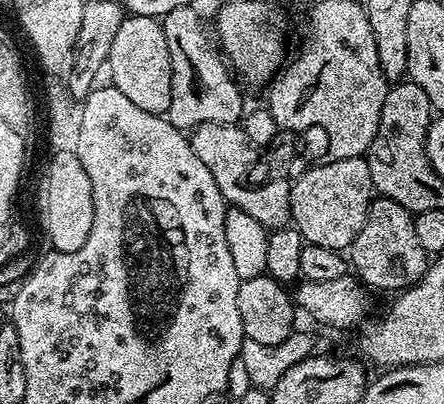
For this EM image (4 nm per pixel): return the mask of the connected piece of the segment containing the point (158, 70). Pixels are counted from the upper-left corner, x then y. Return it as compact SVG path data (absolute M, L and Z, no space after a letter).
M125 16L122 27L118 27L114 44L110 47L106 69L112 72L111 84L122 91L130 103L142 107L142 111L167 114L172 90L170 47L166 43L163 24L157 18Z

